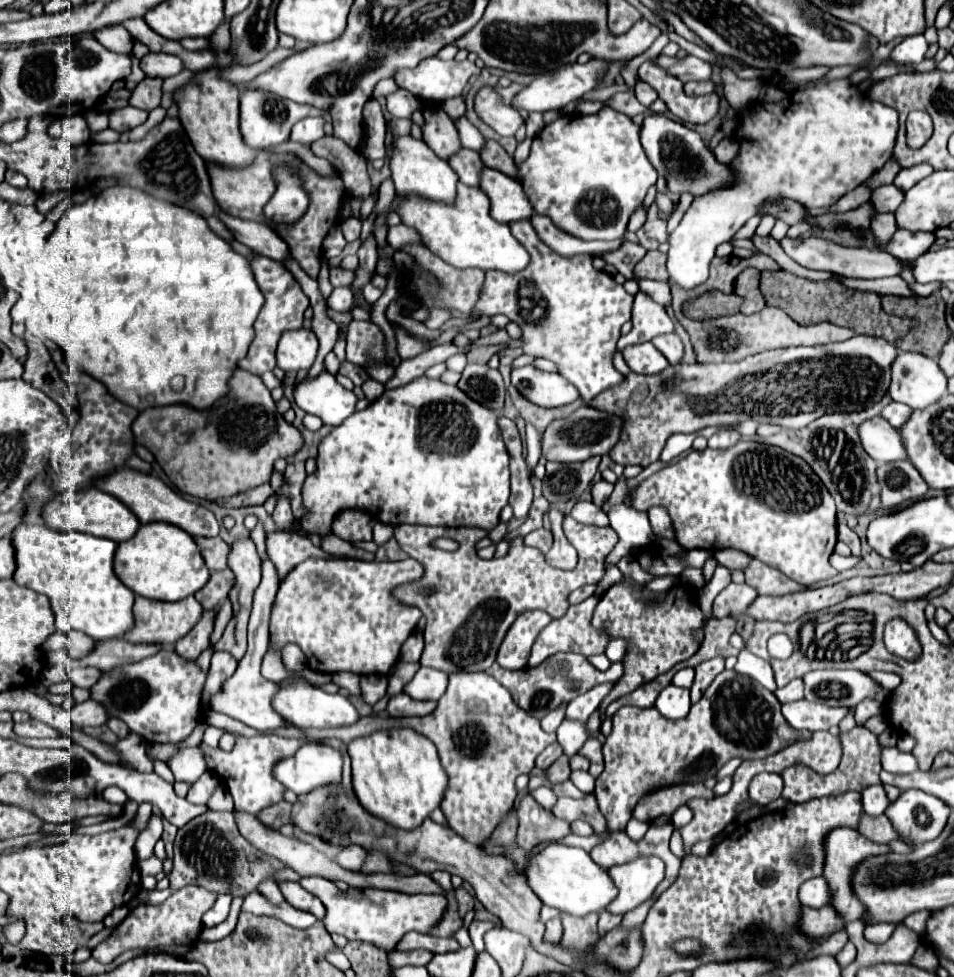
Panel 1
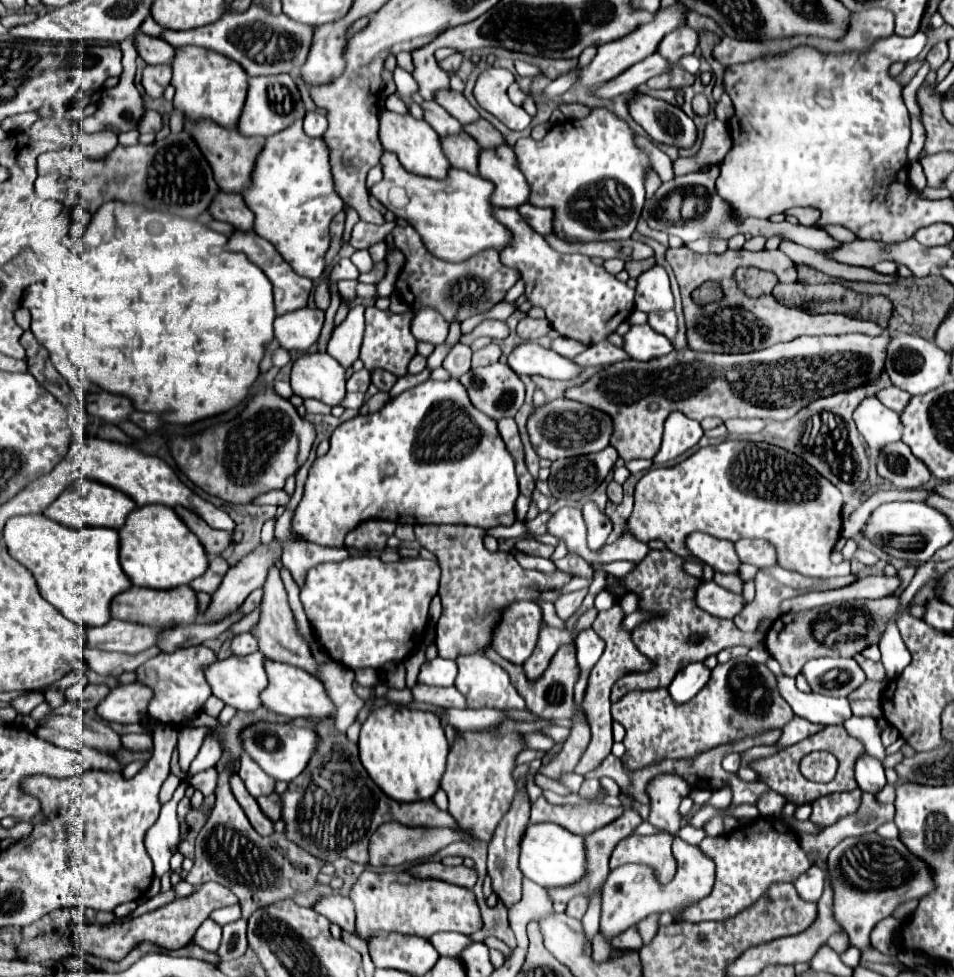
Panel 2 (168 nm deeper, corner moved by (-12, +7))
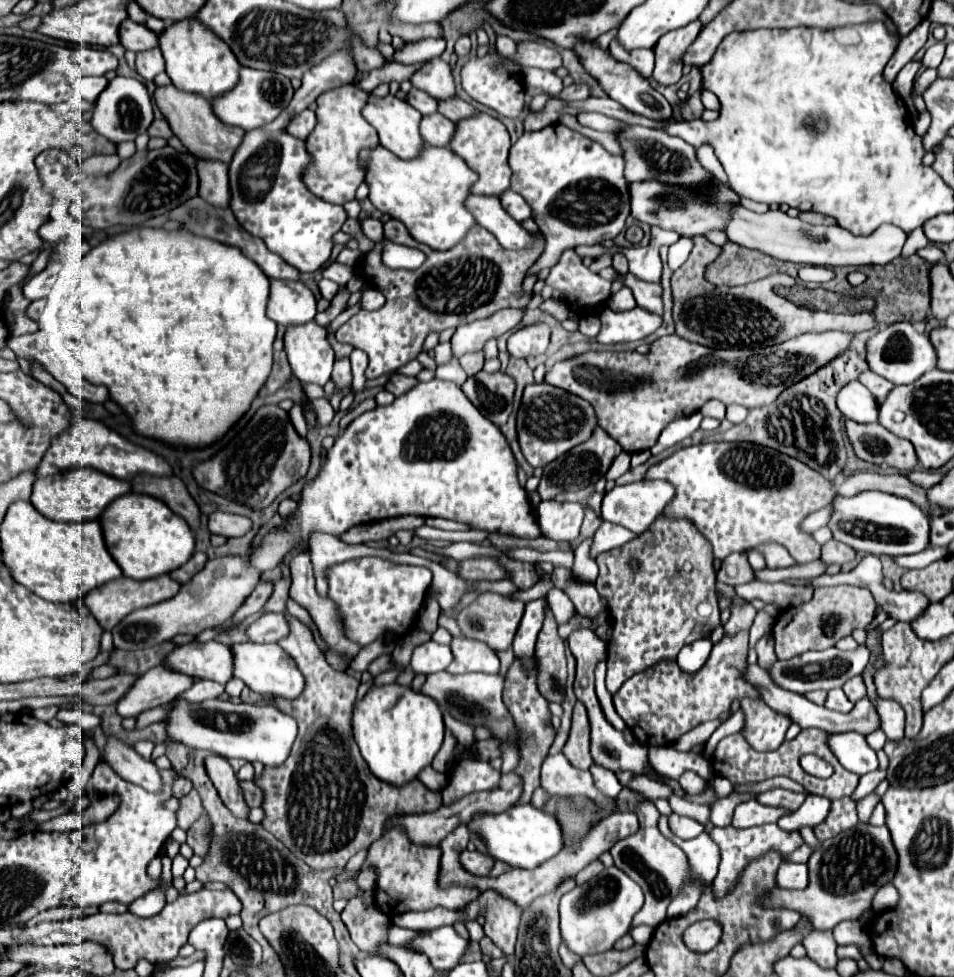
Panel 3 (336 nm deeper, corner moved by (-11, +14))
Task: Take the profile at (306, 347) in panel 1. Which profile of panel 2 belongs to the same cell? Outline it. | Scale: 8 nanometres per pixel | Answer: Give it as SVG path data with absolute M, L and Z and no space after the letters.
M303 307L301 311L281 315L275 319L275 337L287 351L307 353L317 343L325 313L321 309Z

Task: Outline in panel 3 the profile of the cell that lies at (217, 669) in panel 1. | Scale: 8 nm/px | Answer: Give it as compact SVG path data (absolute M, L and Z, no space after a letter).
M268 612L264 614L262 618L258 618L256 622L252 622L246 630L250 642L278 642L282 640L284 636L288 636L288 620L286 620L286 614L284 612Z

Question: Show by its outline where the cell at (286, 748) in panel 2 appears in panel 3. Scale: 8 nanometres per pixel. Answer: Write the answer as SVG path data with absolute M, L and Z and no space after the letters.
M176 698L172 708L166 712L166 734L168 742L180 742L196 750L208 750L224 758L244 758L248 762L260 760L264 766L278 766L286 760L294 738L296 722L276 710L274 706L252 706L252 704L234 704L222 700L206 702L188 702Z

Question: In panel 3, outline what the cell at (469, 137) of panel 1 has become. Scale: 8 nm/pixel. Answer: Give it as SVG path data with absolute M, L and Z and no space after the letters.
M432 58L424 62L422 68L410 76L410 84L428 92L436 100L454 96L454 80L450 74L450 66L442 58Z

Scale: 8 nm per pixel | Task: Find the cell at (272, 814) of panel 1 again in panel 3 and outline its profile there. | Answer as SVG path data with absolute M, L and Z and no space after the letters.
M238 782L240 788L242 788L242 794L244 794L244 802L250 806L250 808L256 808L262 804L262 792L260 788L254 784L254 782Z

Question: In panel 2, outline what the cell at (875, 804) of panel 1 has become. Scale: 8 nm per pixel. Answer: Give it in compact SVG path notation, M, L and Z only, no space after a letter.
M863 755L859 761L857 761L857 767L855 767L855 779L859 783L859 789L861 791L867 791L867 793L879 793L887 779L885 779L885 771L883 771L883 765L871 757L871 755Z

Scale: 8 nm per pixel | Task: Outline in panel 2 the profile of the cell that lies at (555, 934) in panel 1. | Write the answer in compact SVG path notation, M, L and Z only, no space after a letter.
M575 897L575 899L571 899L571 901L567 903L567 911L565 911L565 915L573 917L573 919L581 919L581 917L585 915L585 911L587 911L587 899Z

